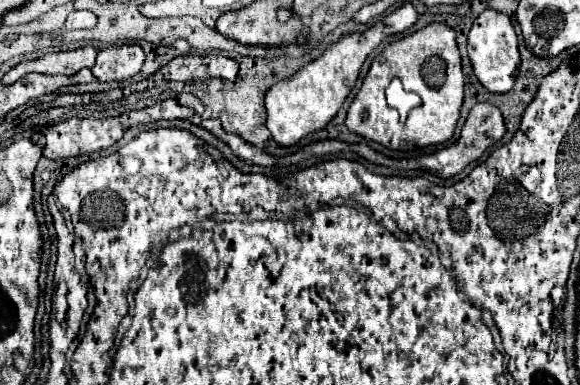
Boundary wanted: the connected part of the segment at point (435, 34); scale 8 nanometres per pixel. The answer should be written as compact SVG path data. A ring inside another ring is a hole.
M430 23L416 33L390 43L378 57L374 57L370 71L364 77L360 91L348 109L346 127L370 141L382 143L384 147L395 151L406 151L404 141L412 141L410 131L418 131L416 133L418 137L414 139L418 143L412 145L419 148L436 145L448 141L454 135L462 99L464 99L464 75L460 65L460 53L456 47L456 31L444 23ZM394 77L402 79L402 85L410 87L410 91L418 93L420 97L419 106L410 112L405 125L398 121L396 111L382 111L388 109L384 97L386 83L390 83L390 79Z

